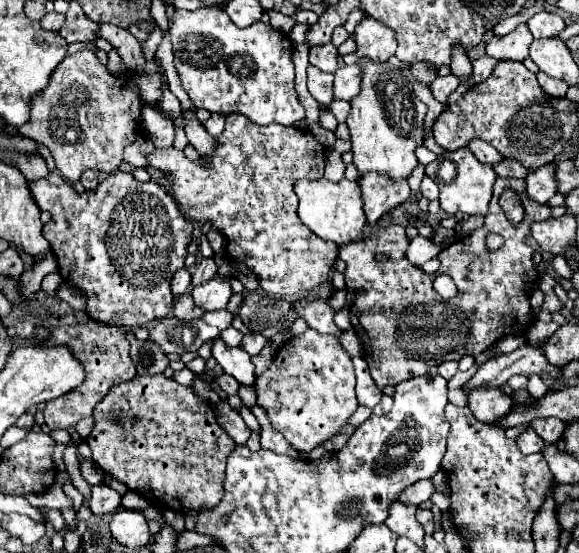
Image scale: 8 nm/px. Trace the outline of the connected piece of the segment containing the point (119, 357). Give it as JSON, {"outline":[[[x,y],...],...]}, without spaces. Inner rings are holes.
{"outline":[[[88,320],[74,326],[58,326],[52,330],[50,338],[42,342],[44,346],[66,344],[68,348],[72,348],[74,356],[82,362],[86,370],[86,380],[82,386],[78,386],[76,390],[70,390],[68,394],[64,394],[64,398],[56,398],[56,402],[46,404],[44,416],[46,416],[46,426],[50,430],[66,430],[78,424],[82,418],[92,416],[94,406],[106,396],[106,392],[112,386],[120,382],[128,382],[136,376],[136,368],[130,358],[130,342],[126,340],[128,332],[130,330],[126,326],[104,326],[102,322]]]}

